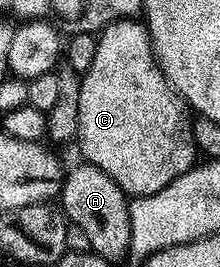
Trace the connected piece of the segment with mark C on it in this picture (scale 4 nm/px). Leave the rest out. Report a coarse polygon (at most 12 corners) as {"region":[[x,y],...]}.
{"region":[[145,23],[97,33],[76,144],[127,197],[196,163]]}

